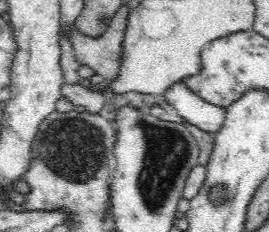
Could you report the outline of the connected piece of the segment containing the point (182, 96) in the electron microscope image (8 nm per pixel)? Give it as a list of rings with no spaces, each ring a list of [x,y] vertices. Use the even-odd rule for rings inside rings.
[[[175,83],[163,94],[168,108],[175,110],[191,125],[195,125],[207,132],[209,135],[215,133],[223,119],[223,108],[213,105],[191,93],[181,83]]]

